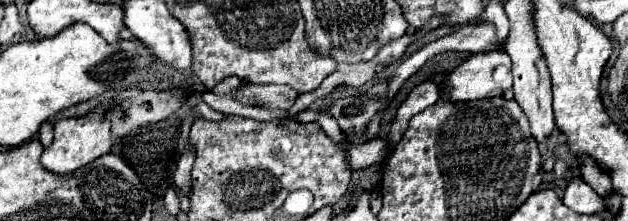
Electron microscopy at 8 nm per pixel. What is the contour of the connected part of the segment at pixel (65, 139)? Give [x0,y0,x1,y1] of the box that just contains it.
[41,102,111,174]

